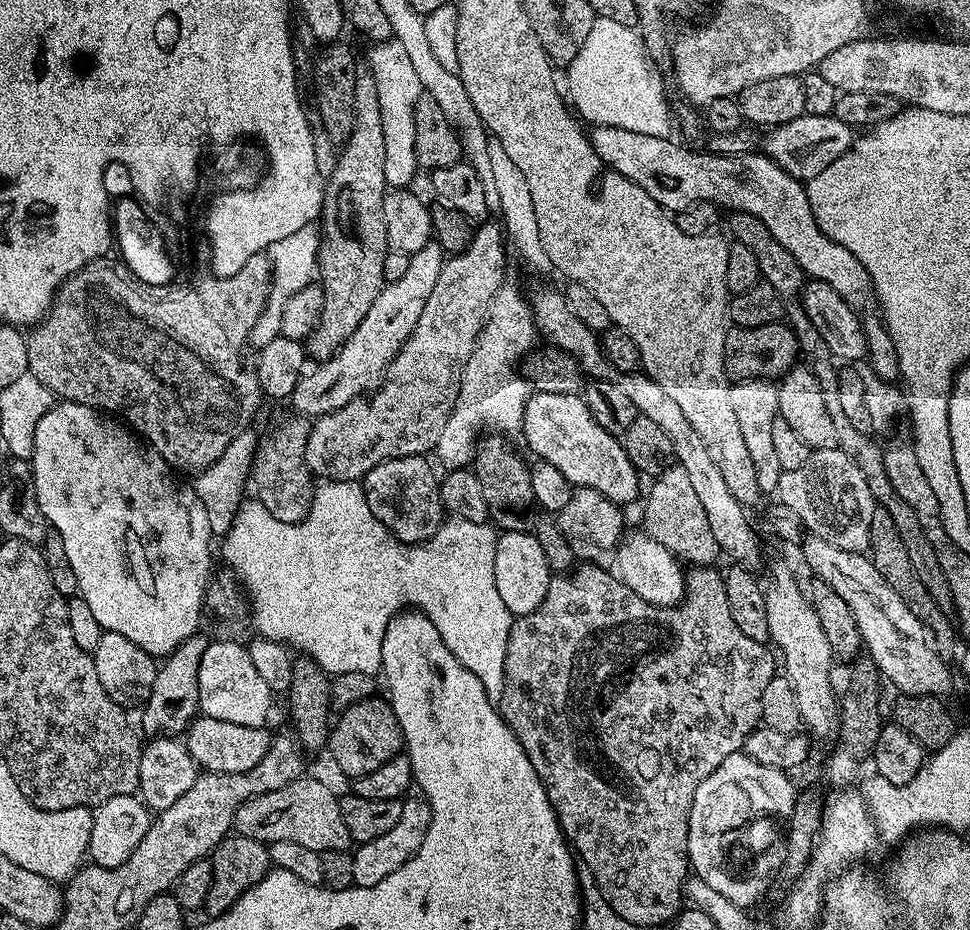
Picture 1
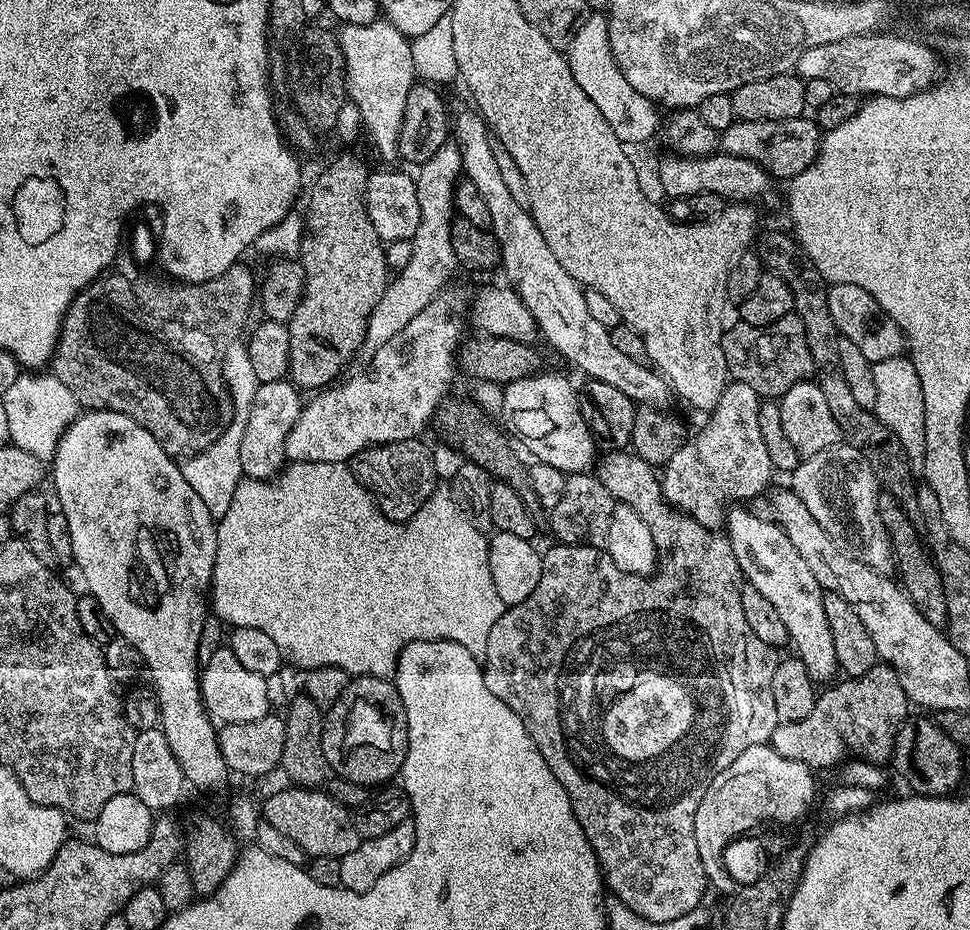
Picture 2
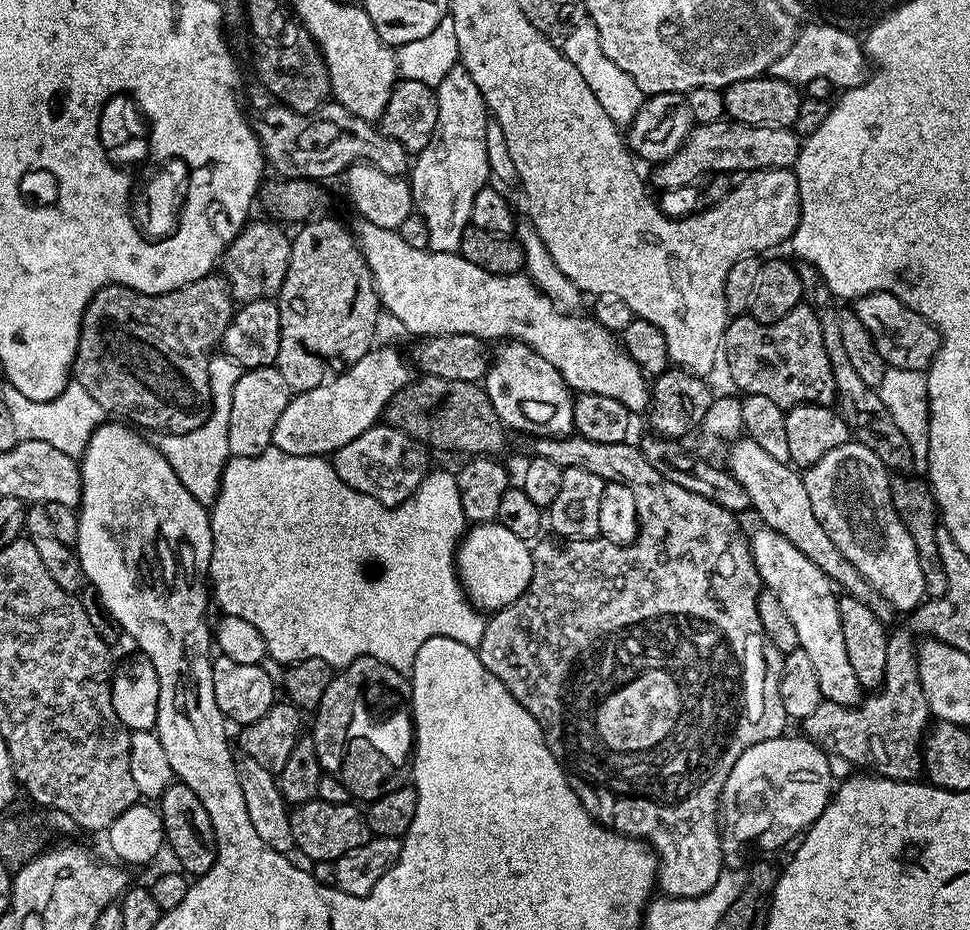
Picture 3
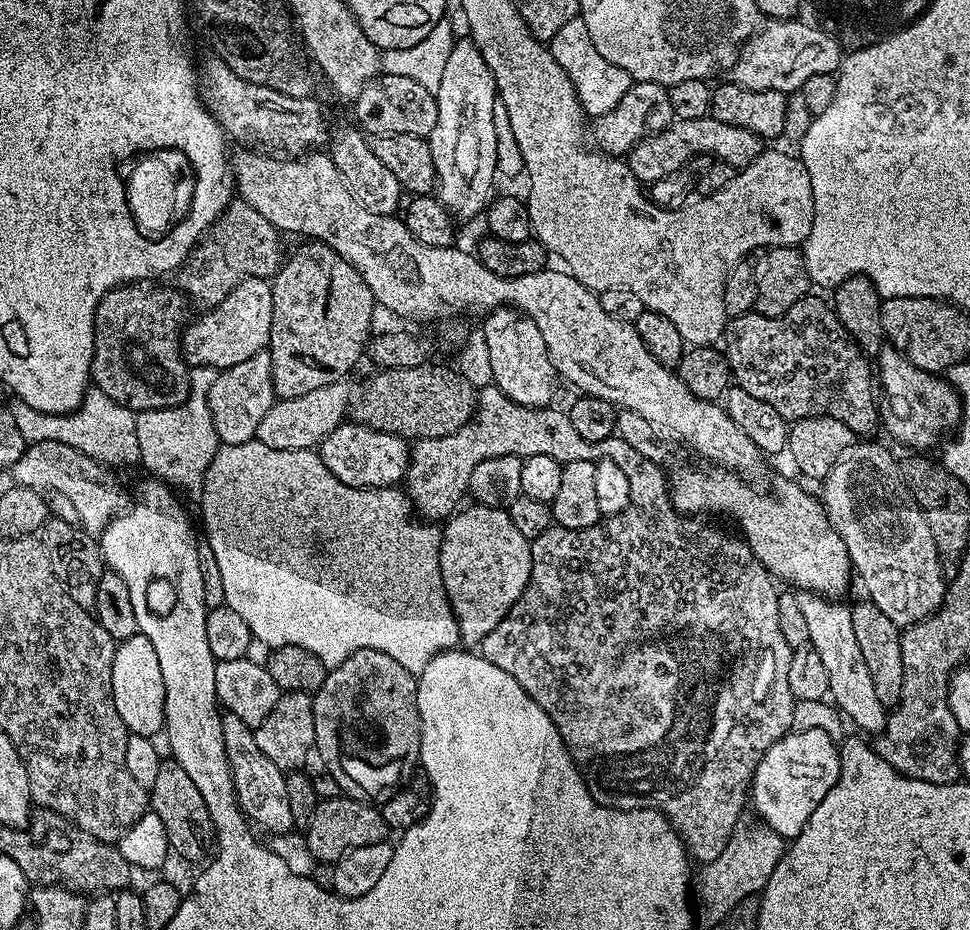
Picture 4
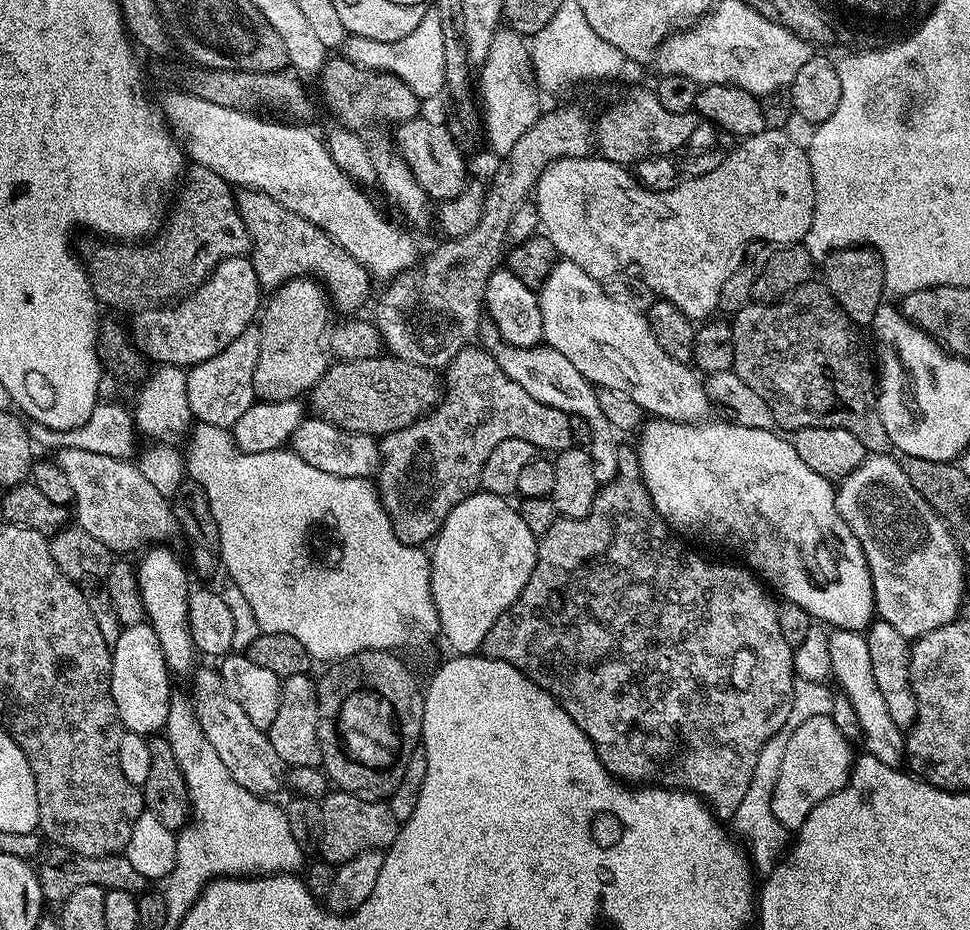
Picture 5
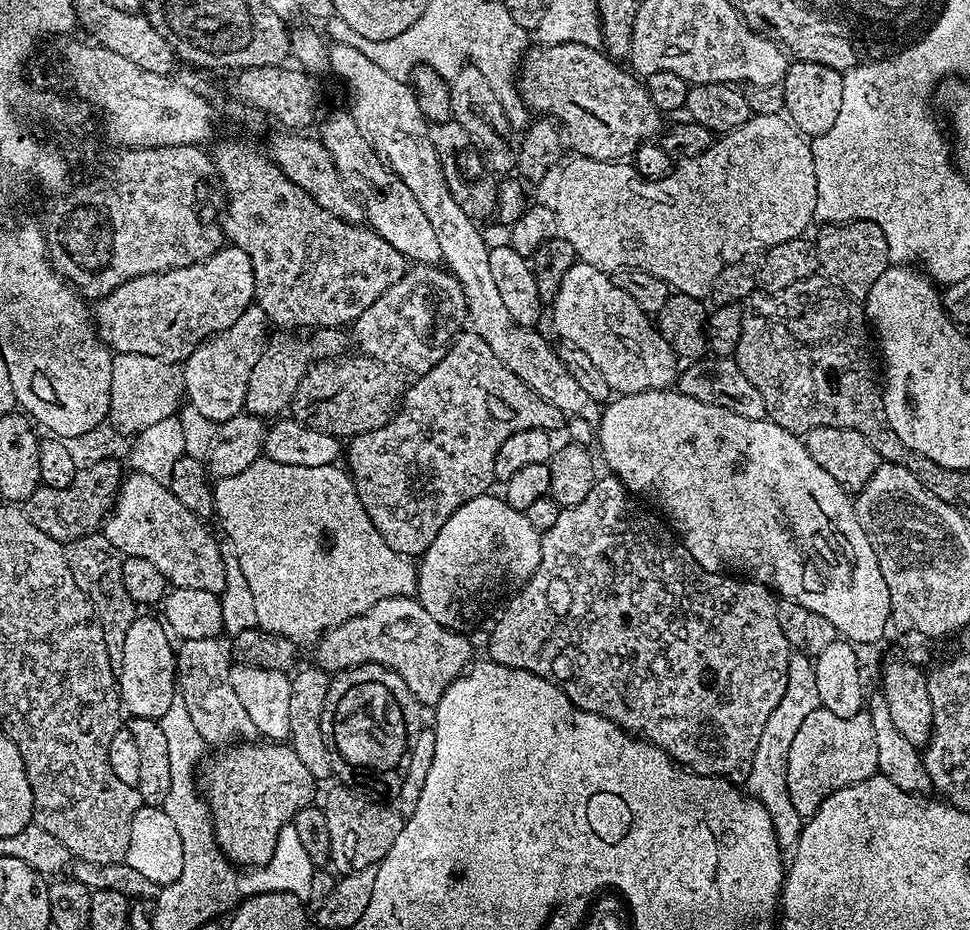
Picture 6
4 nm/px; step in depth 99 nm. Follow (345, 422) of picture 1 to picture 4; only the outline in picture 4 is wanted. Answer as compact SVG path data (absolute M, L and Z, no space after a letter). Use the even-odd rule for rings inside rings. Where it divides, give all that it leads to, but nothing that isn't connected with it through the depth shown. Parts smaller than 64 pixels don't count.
M337 382L318 390L310 390L310 394L302 394L298 398L277 399L272 408L266 410L266 418L262 418L258 426L256 439L274 450L315 449L339 424L345 423L350 408L346 385L347 383Z

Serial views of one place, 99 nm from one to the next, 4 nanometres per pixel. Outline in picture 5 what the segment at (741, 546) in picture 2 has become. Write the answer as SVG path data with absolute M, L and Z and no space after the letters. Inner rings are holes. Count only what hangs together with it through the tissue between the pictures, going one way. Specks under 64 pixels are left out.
M842 628L831 633L829 644L831 675L840 683L839 691L848 697L850 706L854 706L856 726L859 735L864 735L867 755L878 758L883 764L899 765L905 759L906 736L890 718L886 701L878 690L878 682L874 679L874 669L870 663L870 646L866 646L866 635Z

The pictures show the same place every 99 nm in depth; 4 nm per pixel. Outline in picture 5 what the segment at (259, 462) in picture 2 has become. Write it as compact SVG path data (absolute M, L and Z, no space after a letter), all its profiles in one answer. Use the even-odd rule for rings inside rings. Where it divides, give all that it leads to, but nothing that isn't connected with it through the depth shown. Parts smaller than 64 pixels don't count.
M253 326L247 328L226 350L222 350L214 358L210 358L201 364L191 365L187 369L188 385L186 386L186 392L189 394L189 406L193 417L199 423L218 426L225 430L235 429L238 418L242 418L242 414L246 414L246 410L250 410L250 406L257 403L256 391L254 390L254 370L258 366L259 353L260 329Z

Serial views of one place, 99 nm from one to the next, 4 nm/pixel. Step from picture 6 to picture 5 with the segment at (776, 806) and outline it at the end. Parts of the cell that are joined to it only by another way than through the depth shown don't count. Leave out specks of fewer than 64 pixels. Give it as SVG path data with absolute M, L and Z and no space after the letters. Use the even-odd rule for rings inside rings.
M797 679L794 684L794 699L792 709L786 718L783 728L779 728L762 746L762 754L758 754L758 766L754 766L754 778L750 778L750 790L742 797L738 810L732 815L731 827L736 827L735 835L741 836L743 847L746 849L749 861L754 865L755 871L761 874L773 872L777 864L785 855L790 844L789 829L784 828L782 822L775 817L774 807L771 806L772 795L778 786L778 778L782 771L782 760L785 757L787 743L790 742L791 734L802 722L815 715L832 715L833 689L828 689L827 683L818 681L804 681ZM785 847L785 848L784 848Z

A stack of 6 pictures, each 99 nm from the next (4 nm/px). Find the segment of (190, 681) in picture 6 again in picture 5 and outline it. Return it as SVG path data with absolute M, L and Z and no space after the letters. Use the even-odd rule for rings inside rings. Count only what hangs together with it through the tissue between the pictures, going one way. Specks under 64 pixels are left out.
M200 666L195 669L195 676L196 681L192 684L190 701L196 709L196 717L206 738L210 738L210 746L214 746L218 758L222 758L222 766L226 766L234 782L238 782L238 786L242 786L250 794L261 798L275 797L274 794L279 790L280 783L283 780L285 783L286 768L284 772L284 764L280 761L281 753L274 750L274 746L268 740L267 731L254 726L254 722L250 722L242 706L238 706L238 702L230 698L226 682L222 682L219 670L215 667Z

